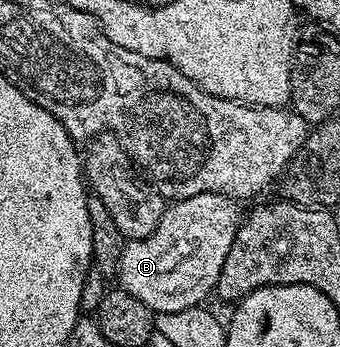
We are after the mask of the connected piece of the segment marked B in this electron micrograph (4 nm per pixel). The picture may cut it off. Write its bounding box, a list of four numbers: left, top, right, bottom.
[116,193,244,315]

